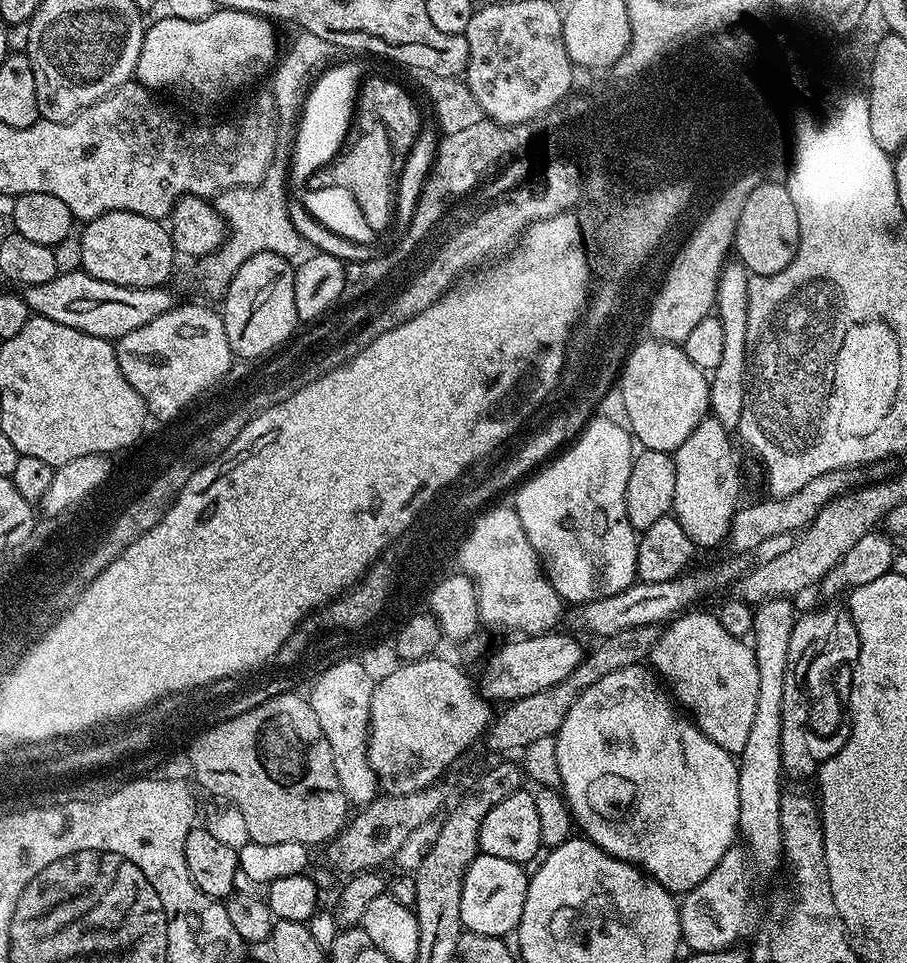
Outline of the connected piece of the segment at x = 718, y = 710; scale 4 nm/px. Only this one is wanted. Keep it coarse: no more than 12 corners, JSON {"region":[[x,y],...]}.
{"region":[[688,610],[650,664],[710,742],[739,754],[758,707],[756,655]]}

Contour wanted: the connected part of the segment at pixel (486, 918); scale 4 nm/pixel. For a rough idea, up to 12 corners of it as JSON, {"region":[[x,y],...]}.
{"region":[[478,854],[462,882],[462,922],[511,936],[529,873]]}

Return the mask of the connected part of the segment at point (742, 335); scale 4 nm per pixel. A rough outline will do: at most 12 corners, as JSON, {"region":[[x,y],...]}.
{"region":[[725,264],[714,314],[723,349],[710,370],[708,406],[729,430],[748,403],[749,271]]}

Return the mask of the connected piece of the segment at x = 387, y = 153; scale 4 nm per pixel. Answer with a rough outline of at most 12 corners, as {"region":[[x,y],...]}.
{"region":[[368,128],[308,188],[350,192],[376,234],[392,220],[394,153]]}

